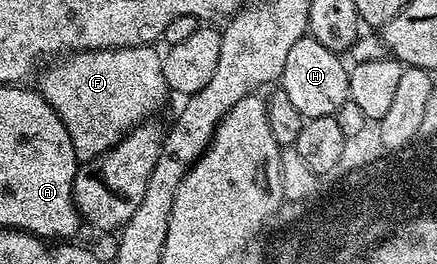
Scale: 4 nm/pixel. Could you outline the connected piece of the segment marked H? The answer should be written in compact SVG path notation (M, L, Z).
M308 34L302 36L289 50L278 83L283 84L281 92L293 102L301 116L312 120L335 115L349 98L348 71L348 65L340 53L321 46L321 42L317 42Z

